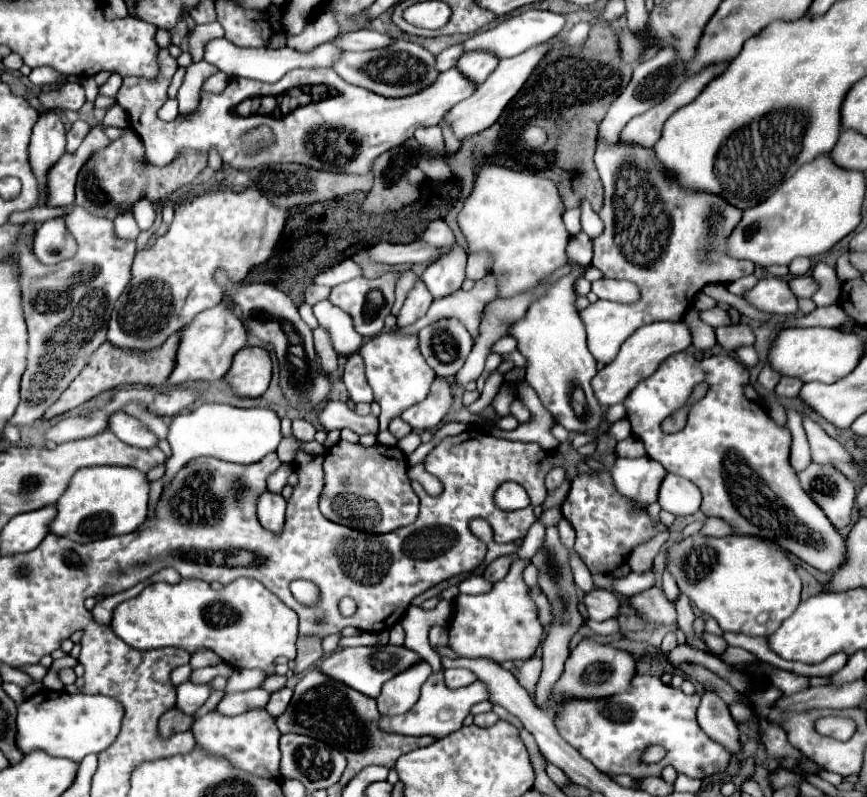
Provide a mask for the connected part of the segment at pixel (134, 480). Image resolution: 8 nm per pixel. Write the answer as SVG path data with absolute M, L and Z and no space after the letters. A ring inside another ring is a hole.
M84 467L76 471L66 493L58 499L58 515L50 523L50 533L88 543L112 535L136 531L148 515L150 481L134 467Z

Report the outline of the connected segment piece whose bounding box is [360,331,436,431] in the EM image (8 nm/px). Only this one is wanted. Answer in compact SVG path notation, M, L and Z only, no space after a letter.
M398 331L380 333L362 345L360 355L364 357L364 363L366 363L366 377L374 391L374 401L382 407L382 415L378 419L379 431L386 431L392 417L398 417L410 405L416 405L426 399L426 393L430 393L430 385L436 375L426 365L418 349L416 333L414 335L398 333Z

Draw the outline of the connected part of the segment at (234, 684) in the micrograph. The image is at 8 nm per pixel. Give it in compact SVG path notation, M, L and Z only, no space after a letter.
M235 669L228 680L225 694L230 691L246 691L258 688L266 677L266 674L258 669Z

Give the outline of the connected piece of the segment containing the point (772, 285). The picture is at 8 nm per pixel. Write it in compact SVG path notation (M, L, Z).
M766 277L760 279L754 289L746 293L746 301L756 309L774 313L774 315L794 315L798 311L796 297L786 279Z

